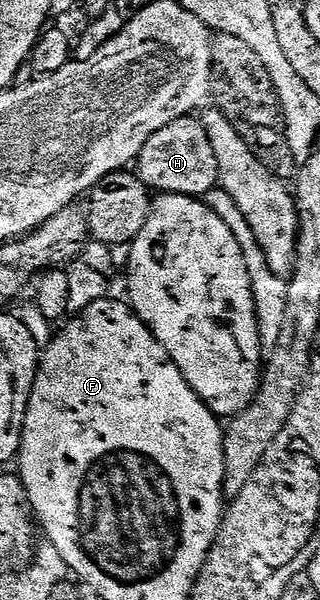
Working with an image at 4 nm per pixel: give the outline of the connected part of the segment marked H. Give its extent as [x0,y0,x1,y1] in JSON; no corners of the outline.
[133,115,219,198]

